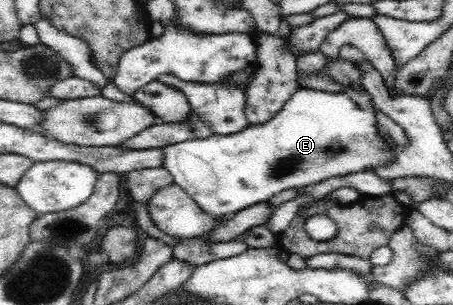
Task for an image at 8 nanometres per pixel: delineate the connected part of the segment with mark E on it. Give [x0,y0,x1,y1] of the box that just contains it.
[162,86,399,217]

